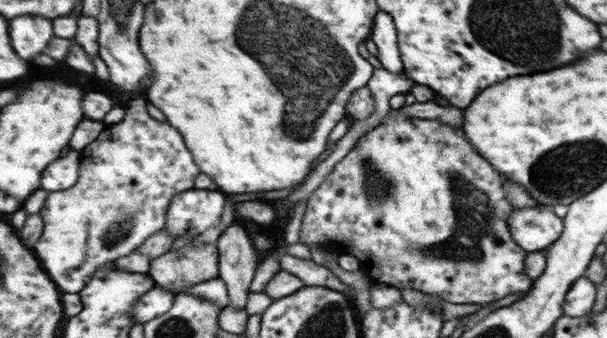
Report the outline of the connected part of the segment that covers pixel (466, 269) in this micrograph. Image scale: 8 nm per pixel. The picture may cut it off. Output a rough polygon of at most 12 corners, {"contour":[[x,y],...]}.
{"contour":[[388,115],[310,194],[299,241],[504,303],[534,283],[502,177]]}

